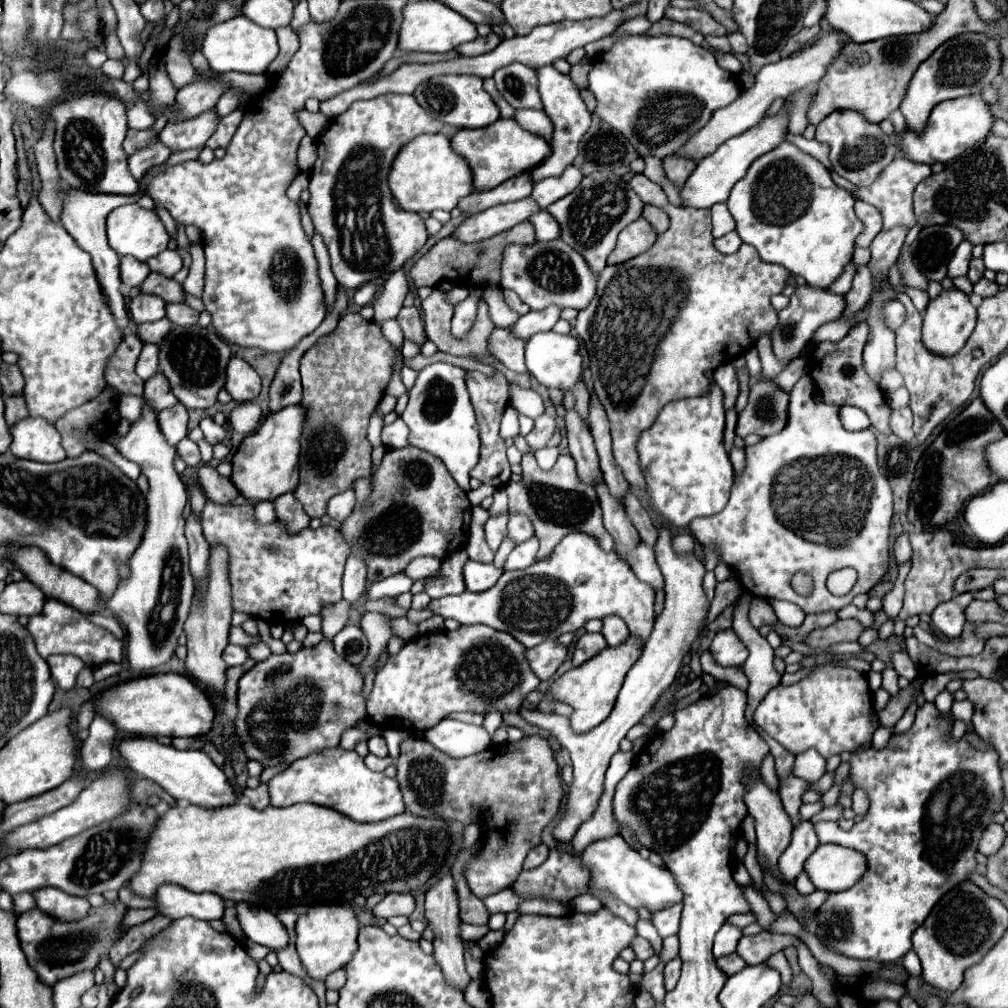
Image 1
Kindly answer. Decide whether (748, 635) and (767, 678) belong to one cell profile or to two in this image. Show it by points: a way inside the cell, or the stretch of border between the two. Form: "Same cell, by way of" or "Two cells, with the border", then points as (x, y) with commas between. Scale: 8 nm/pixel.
Same cell, by way of (758, 656)

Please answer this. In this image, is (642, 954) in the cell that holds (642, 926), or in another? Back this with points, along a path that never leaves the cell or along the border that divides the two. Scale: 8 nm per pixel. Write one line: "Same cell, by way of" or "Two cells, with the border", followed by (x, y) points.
Two cells, with the border (637, 935), (642, 936), (644, 939), (647, 939), (652, 944), (652, 947), (655, 951), (655, 955)

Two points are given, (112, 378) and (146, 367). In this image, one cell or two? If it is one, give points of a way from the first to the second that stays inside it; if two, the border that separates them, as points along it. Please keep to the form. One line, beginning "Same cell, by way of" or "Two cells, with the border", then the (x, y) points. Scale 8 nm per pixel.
Two cells, with the border (144, 344), (136, 365), (136, 373), (139, 375), (139, 378), (142, 378), (144, 381)

